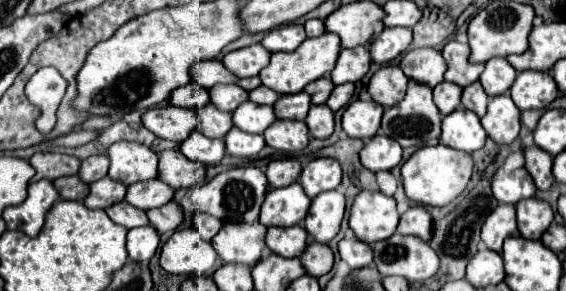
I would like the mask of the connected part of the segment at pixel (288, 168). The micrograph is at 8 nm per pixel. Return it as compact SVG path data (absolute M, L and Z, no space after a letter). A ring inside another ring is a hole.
M284 158L284 160L272 160L266 170L268 184L272 188L290 186L300 176L300 162L296 158Z

